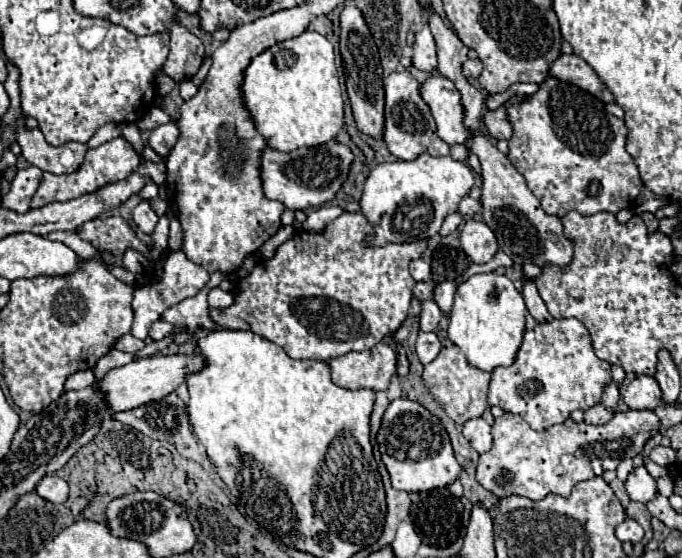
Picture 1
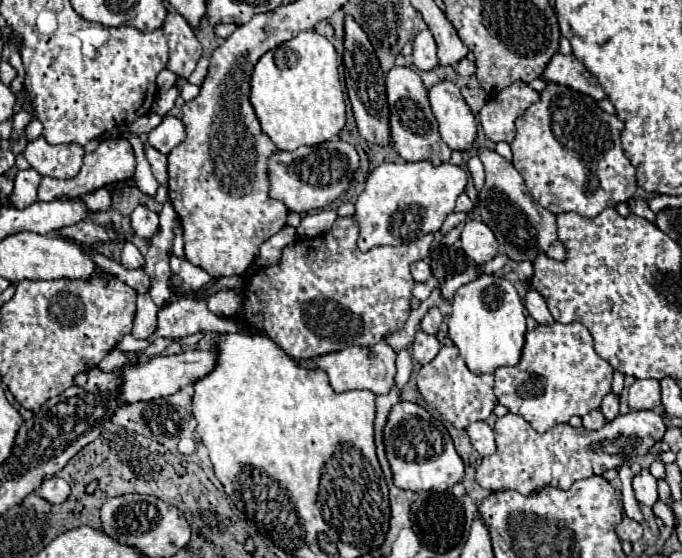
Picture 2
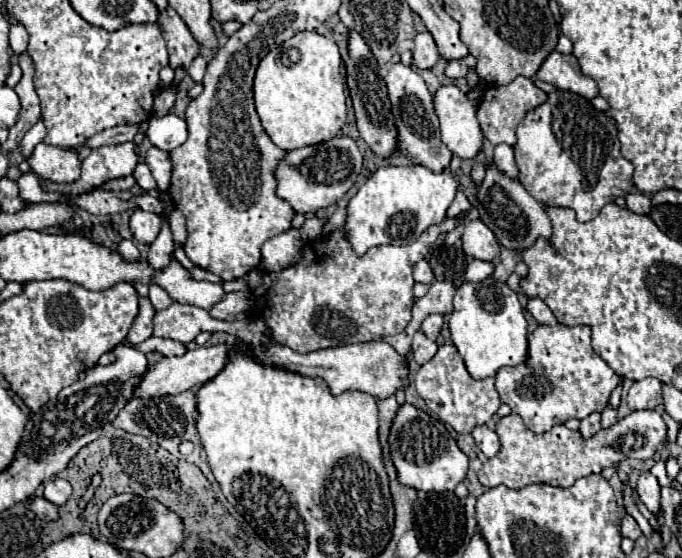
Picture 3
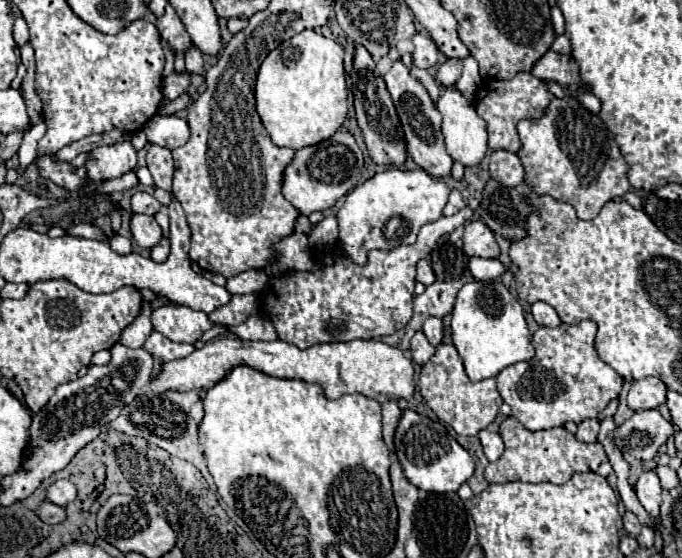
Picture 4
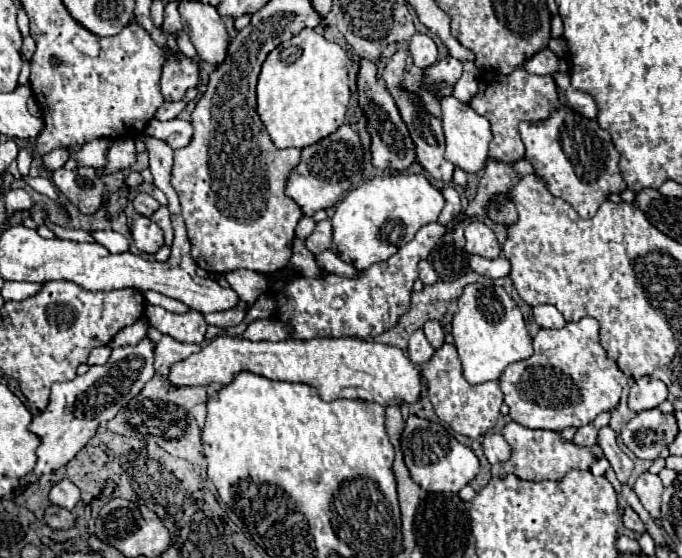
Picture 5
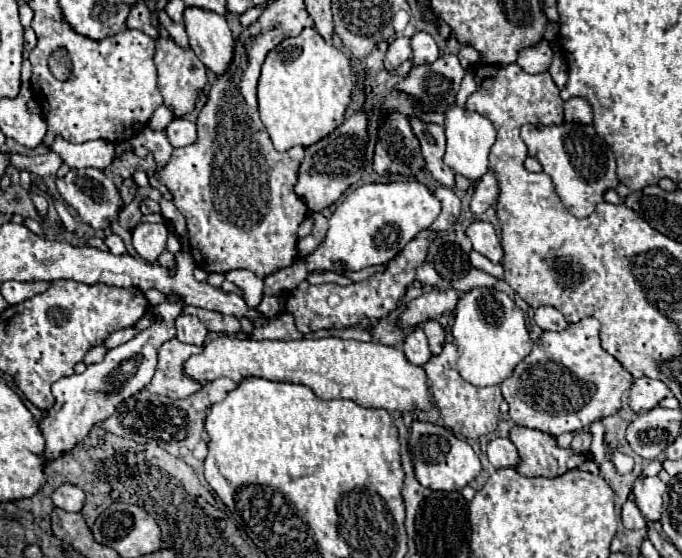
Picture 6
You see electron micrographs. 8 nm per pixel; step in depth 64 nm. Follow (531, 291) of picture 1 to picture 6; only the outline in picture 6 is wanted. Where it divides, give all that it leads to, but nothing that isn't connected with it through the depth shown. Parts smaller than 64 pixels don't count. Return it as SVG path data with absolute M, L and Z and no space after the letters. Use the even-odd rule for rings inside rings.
M550 306L536 308L536 312L534 312L534 322L536 322L542 330L554 330L554 332L562 332L562 330L566 330L566 326L568 326L568 322L564 320L564 316L562 316L556 308L550 308Z

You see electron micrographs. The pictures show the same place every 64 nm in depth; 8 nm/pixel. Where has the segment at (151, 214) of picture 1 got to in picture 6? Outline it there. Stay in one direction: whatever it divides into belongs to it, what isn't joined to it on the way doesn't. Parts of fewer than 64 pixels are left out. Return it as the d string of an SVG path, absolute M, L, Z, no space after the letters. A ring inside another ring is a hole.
M140 224L132 232L132 246L146 262L156 262L166 250L168 228L166 224Z

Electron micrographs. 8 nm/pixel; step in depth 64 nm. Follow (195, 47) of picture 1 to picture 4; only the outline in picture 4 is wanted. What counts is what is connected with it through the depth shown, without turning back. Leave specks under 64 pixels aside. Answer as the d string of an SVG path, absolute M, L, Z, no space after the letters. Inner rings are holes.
M166 4L166 12L164 12L162 18L158 18L156 26L158 26L162 38L170 44L170 48L174 52L176 50L186 52L186 48L192 46L192 40L190 40L188 32L184 30L184 24L180 22L180 18L178 18L176 10L172 8L172 4Z

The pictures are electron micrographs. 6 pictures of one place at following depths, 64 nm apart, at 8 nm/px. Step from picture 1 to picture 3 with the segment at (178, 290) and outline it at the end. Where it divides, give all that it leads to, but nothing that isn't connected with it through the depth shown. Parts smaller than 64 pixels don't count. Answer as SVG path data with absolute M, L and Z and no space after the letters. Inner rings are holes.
M192 268L190 270L190 274L192 274L192 278L196 278L196 280L208 280L208 282L216 282L216 284L222 284L222 278L218 278L216 274L212 274L212 272L208 272L208 270L204 270L204 268ZM140 298L140 312L132 324L132 328L128 330L126 342L130 342L132 346L144 342L146 338L152 336L152 318L154 318L154 308L150 304L148 298Z

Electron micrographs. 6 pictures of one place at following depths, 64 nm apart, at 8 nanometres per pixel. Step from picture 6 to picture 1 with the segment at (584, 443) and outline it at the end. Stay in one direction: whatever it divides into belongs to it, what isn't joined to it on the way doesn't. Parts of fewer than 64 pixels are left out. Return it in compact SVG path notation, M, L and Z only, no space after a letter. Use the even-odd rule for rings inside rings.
M596 404L596 406L592 406L592 408L588 408L588 410L584 412L584 422L586 422L586 424L600 426L600 424L606 424L612 416L614 416L614 414L608 412L602 404Z

